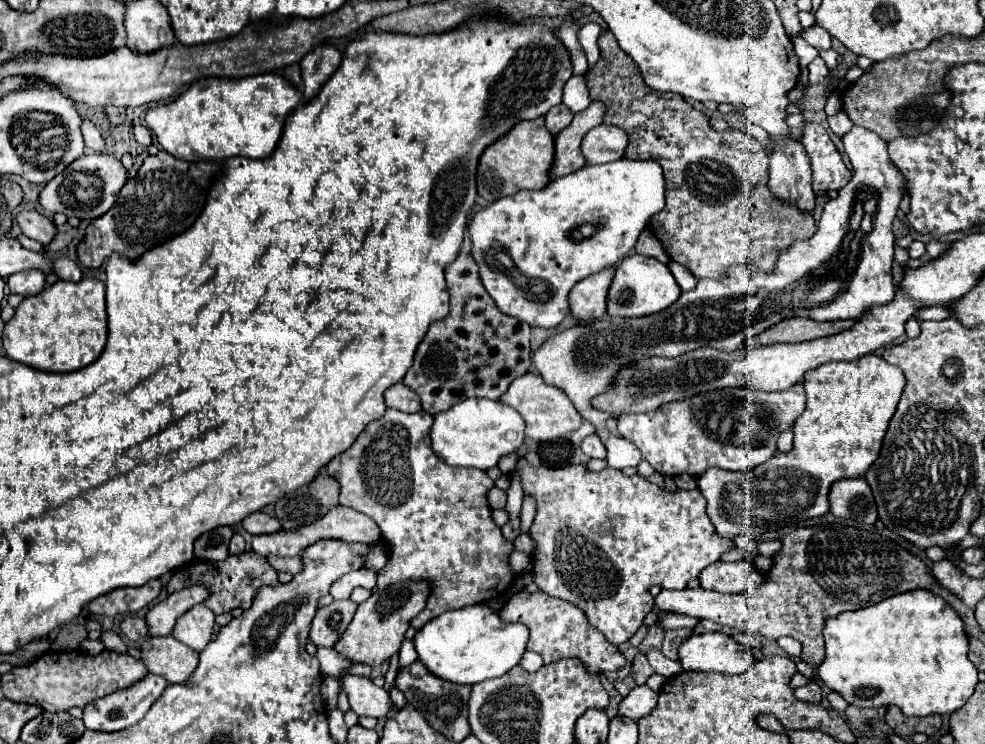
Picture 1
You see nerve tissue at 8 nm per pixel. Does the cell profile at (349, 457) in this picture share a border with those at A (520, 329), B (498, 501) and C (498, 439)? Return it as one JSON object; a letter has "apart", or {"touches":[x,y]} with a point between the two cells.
{"A":{"touches":[428,413]},"B":{"touches":[487,498]},"C":{"touches":[442,459]}}

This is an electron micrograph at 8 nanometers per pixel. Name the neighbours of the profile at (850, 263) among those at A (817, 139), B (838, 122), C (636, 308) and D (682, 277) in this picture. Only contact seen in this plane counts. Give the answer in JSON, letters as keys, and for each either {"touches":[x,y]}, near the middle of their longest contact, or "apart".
{"A":{"touches":[847,182]},"B":{"touches":[847,131]},"C":{"touches":[647,315]},"D":{"touches":[692,288]}}

